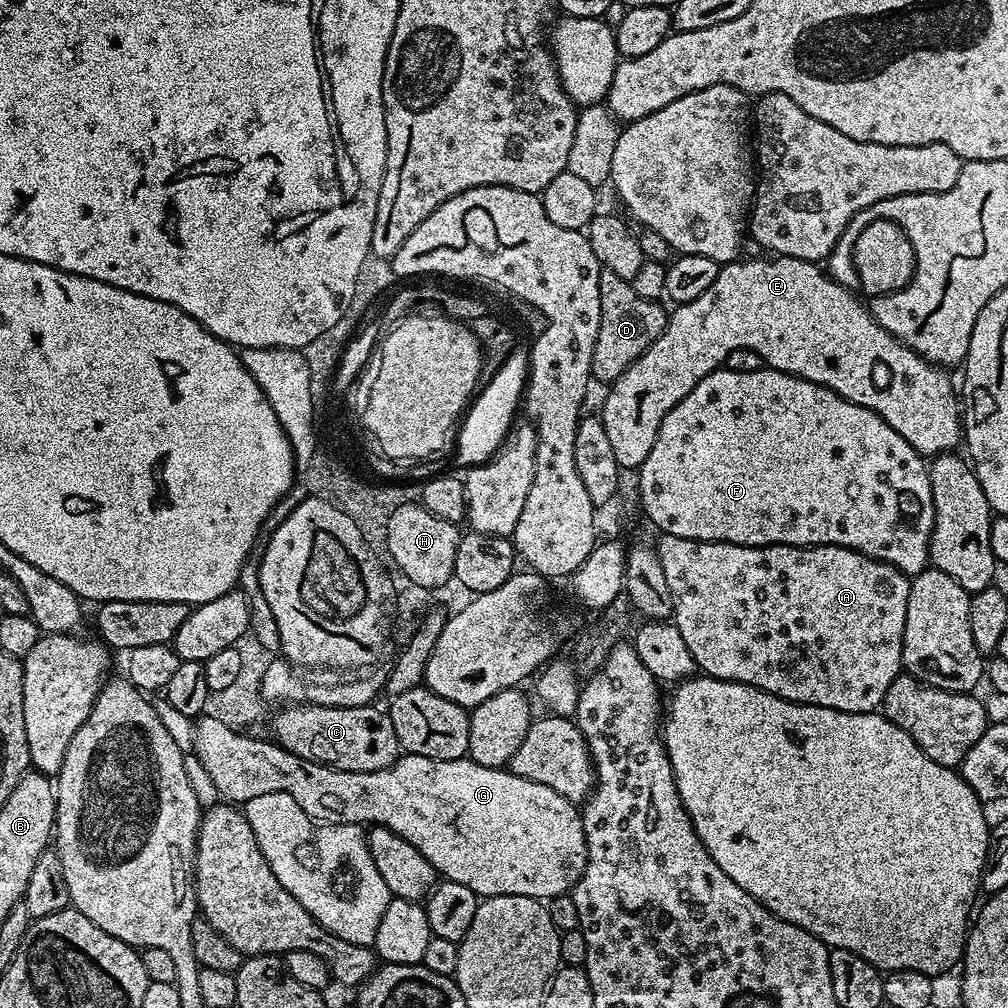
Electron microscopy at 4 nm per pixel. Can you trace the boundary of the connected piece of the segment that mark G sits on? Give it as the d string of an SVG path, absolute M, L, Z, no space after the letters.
M201 715L195 721L194 727L195 735L192 738L194 753L201 760L202 765L205 766L207 773L210 774L214 782L214 786L217 787L219 795L225 801L236 806L242 806L250 798L259 798L261 794L285 792L294 798L294 802L298 802L298 806L302 806L302 810L306 810L306 814L311 820L318 820L321 824L358 824L361 826L389 828L394 834L398 834L398 838L406 838L406 842L410 842L410 846L414 846L414 850L418 850L418 854L422 854L422 858L426 858L426 862L430 862L430 866L434 866L434 870L443 879L450 882L459 882L461 886L467 886L469 890L474 890L474 894L481 898L489 896L529 896L535 900L547 902L554 896L569 893L578 878L584 873L585 862L588 860L588 851L586 850L585 828L582 826L582 814L579 807L564 798L564 796L560 796L551 787L531 781L530 778L518 778L518 774L509 772L504 768L482 766L478 762L467 758L462 760L435 760L434 758L402 754L394 763L386 766L386 770L347 772L337 768L328 768L324 764L316 764L313 760L298 758L298 754L288 752L279 742L273 742L271 739L268 739L269 741L255 740L254 737L247 736L247 731L231 728L225 723L218 722L217 719L206 715Z

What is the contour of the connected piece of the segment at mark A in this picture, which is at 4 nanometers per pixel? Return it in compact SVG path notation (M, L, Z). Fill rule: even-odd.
M661 535L659 539L660 541L655 541L654 547L662 562L662 574L666 574L666 582L670 585L674 623L678 626L678 634L682 634L682 642L686 642L697 669L703 675L754 686L795 704L813 704L839 712L874 712L883 705L886 690L890 690L890 682L894 682L894 678L902 672L906 602L910 598L912 582L900 569L853 548L833 544L810 544L806 548L793 544L764 544L760 548L751 548L745 544L713 544L677 536Z

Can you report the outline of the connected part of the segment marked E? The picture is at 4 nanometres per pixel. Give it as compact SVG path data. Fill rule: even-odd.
M789 256L764 258L768 260L744 259L737 258L731 264L723 265L718 278L714 278L712 285L704 293L698 294L698 298L694 298L694 302L675 305L671 309L666 330L662 330L658 339L607 389L609 392L608 397L604 400L602 419L606 426L606 435L610 437L610 447L614 450L614 458L620 463L621 469L632 468L632 470L636 470L639 469L642 462L646 462L646 454L650 454L650 446L654 446L654 438L658 438L658 426L662 426L662 418L666 418L666 414L670 414L670 410L674 410L674 406L678 406L678 402L682 402L682 398L686 398L686 394L690 394L690 390L694 390L694 386L698 386L698 382L702 382L702 378L706 378L706 374L715 372L717 368L721 367L726 354L730 354L730 350L738 350L739 348L754 350L769 368L786 374L794 374L798 378L809 380L815 384L824 384L842 398L846 398L858 406L866 406L870 410L874 410L887 424L894 426L894 430L898 430L898 434L902 434L902 438L906 438L906 442L910 442L910 446L914 446L914 450L925 458L935 458L941 454L951 453L955 449L952 447L961 443L962 408L958 403L957 389L956 392L952 389L952 380L944 373L947 371L941 365L932 364L925 356L920 356L914 350L910 350L898 338L891 336L885 328L878 326L878 322L872 316L867 303L863 299L860 301L852 288L839 284L837 280L828 275L819 263L810 260L790 258Z

